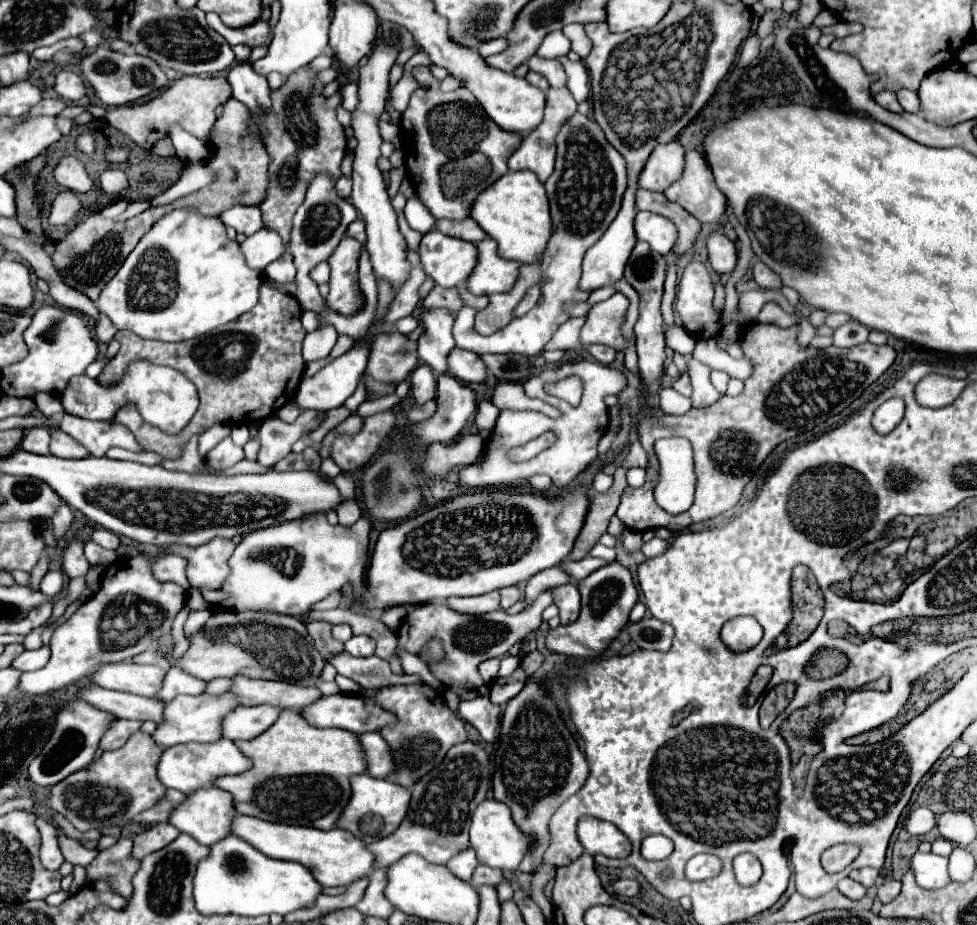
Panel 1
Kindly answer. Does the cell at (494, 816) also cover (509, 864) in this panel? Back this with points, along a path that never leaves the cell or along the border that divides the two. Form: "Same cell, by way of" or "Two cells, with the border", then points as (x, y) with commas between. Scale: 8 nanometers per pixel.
Same cell, by way of (499, 840)

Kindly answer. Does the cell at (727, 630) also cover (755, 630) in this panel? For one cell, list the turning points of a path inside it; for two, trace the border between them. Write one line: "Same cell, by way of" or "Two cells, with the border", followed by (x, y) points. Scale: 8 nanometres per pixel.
Same cell, by way of (740, 629)

